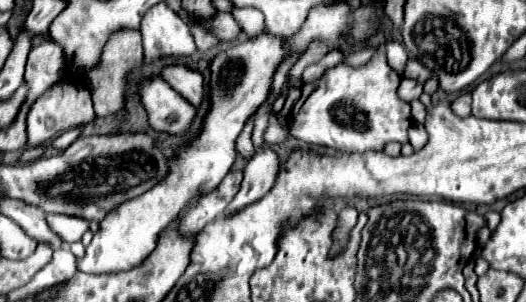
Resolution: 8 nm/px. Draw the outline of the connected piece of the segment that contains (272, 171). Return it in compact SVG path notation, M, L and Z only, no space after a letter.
M263 146L255 152L255 156L245 166L245 178L241 182L241 190L227 206L227 212L241 210L259 198L263 198L275 184L279 174L279 156L271 146Z

